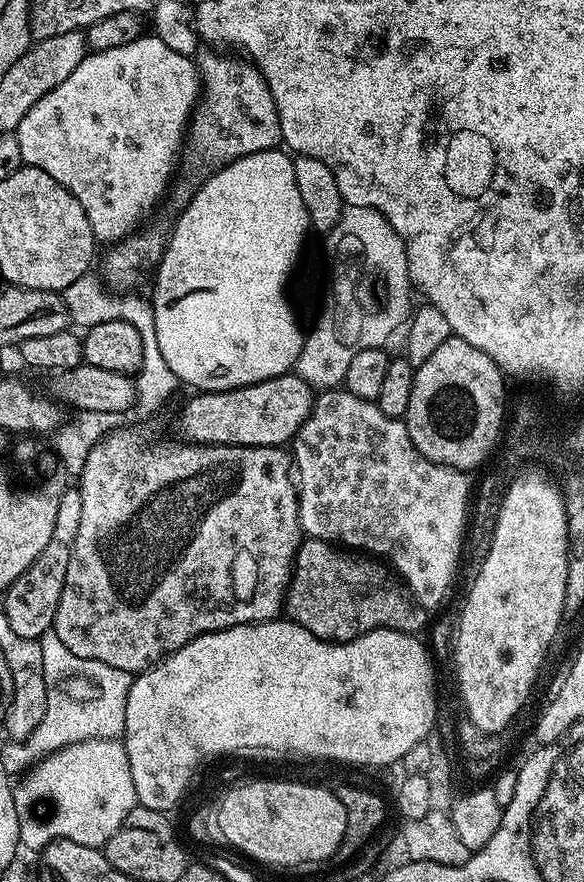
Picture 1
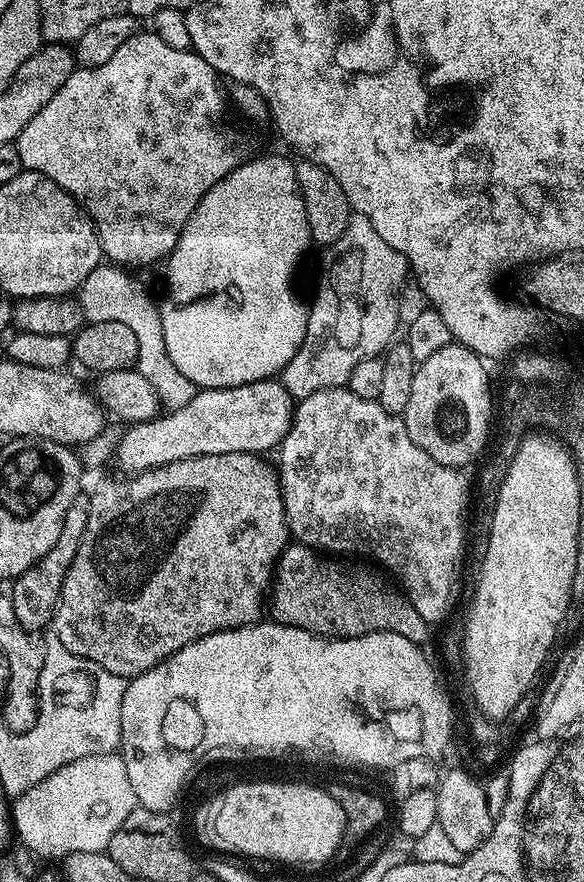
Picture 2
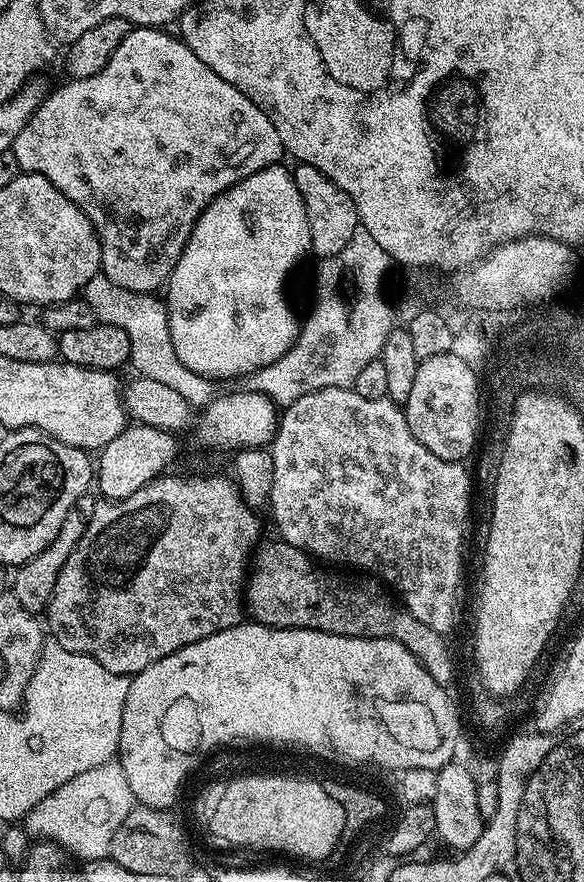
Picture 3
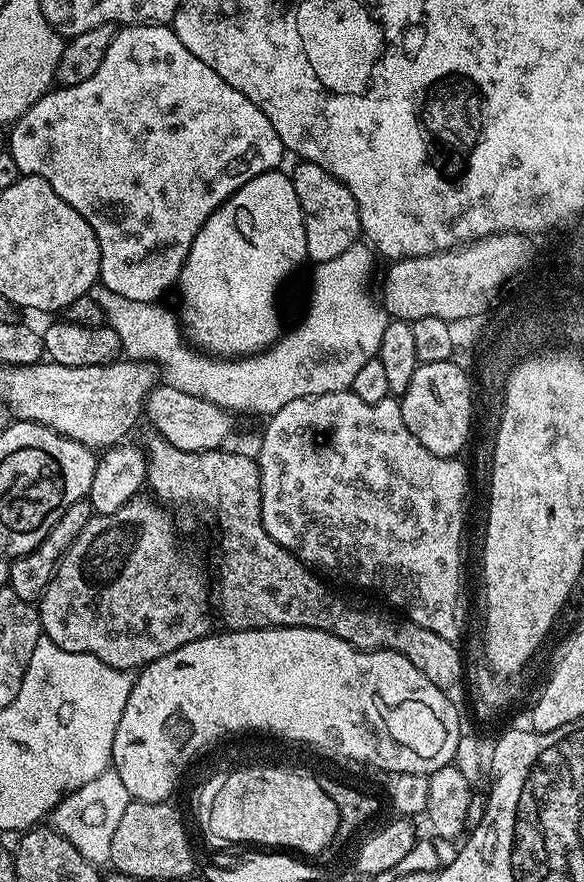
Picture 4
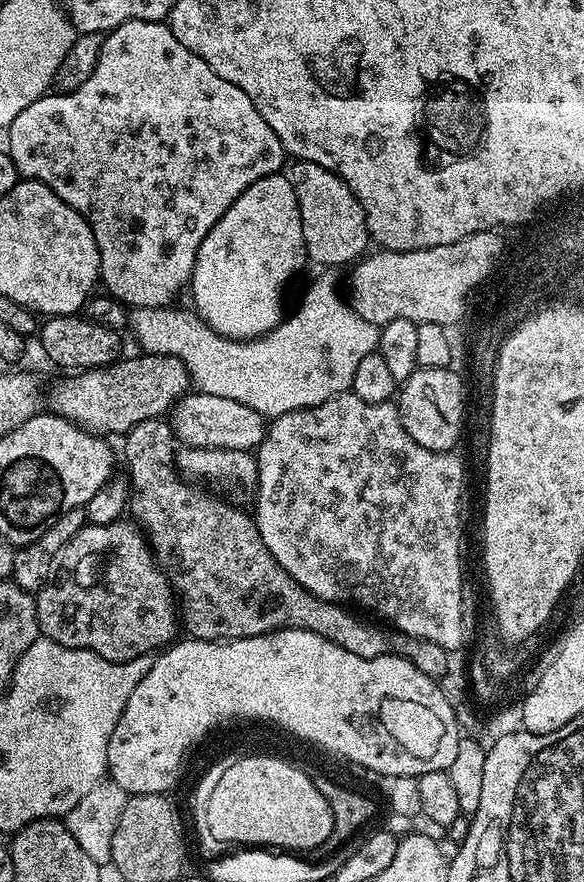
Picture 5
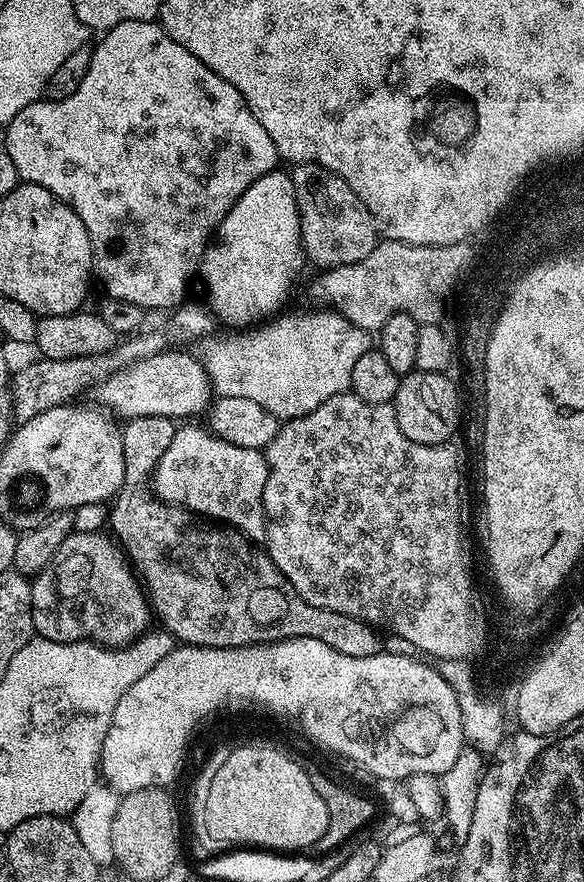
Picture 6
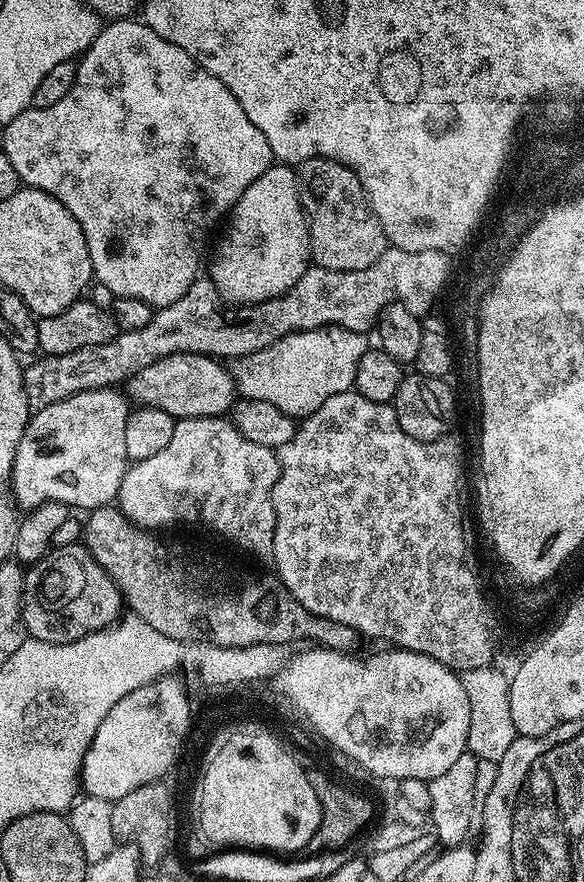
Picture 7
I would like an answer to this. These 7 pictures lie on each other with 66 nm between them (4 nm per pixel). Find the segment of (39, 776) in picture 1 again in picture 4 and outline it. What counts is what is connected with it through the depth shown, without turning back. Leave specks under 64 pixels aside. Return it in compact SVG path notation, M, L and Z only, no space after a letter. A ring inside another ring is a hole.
M109 770L98 774L94 782L86 782L86 786L68 793L50 814L50 827L62 834L62 838L66 838L66 842L82 854L82 858L91 864L104 866L110 861L110 842L114 838L114 830L118 830L118 821L122 814L126 814L126 806L132 801L126 786L122 786L122 778L118 778L114 770Z

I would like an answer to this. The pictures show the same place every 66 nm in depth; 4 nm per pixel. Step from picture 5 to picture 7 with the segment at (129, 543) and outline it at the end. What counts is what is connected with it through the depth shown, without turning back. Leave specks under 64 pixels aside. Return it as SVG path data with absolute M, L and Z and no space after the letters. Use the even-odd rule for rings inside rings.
M80 542L52 548L25 571L24 598L20 605L25 633L33 640L51 644L72 644L86 634L109 628L121 619L126 608L116 583Z

